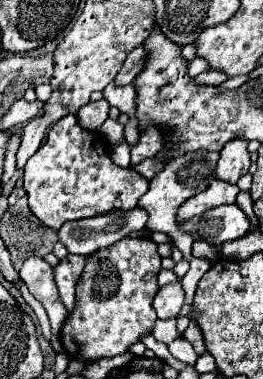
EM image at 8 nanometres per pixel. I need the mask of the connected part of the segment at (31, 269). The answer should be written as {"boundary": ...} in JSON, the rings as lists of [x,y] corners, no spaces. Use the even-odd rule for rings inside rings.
{"boundary":[[[29,257],[23,263],[19,277],[27,283],[31,295],[37,301],[41,301],[43,307],[47,309],[47,315],[51,321],[51,331],[53,331],[53,335],[57,335],[69,313],[67,313],[65,305],[59,301],[57,285],[53,279],[53,267],[41,257]]]}

